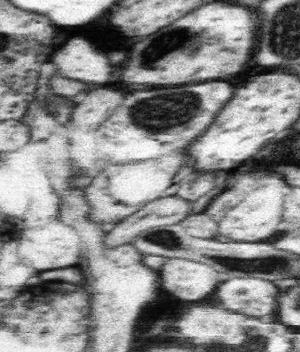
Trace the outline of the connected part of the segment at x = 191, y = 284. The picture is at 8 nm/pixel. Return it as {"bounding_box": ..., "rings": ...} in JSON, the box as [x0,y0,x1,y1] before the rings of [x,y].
{"bounding_box":[160,259,222,302],"rings":[[[168,259],[167,264],[160,269],[164,287],[185,302],[199,302],[203,298],[213,300],[222,278],[219,271],[195,259]]]}

